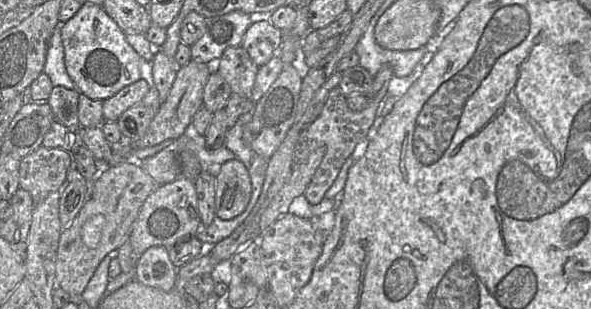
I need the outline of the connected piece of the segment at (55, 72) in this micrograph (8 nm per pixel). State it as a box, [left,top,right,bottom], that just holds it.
[44,21,81,93]

